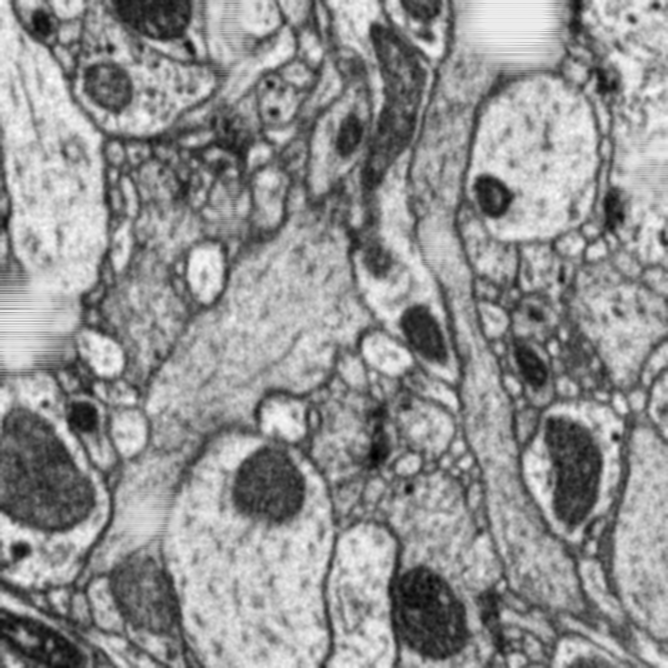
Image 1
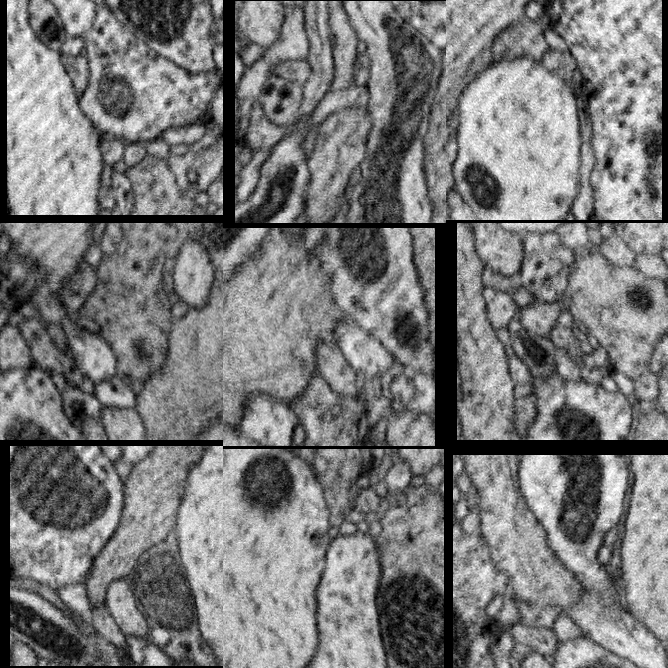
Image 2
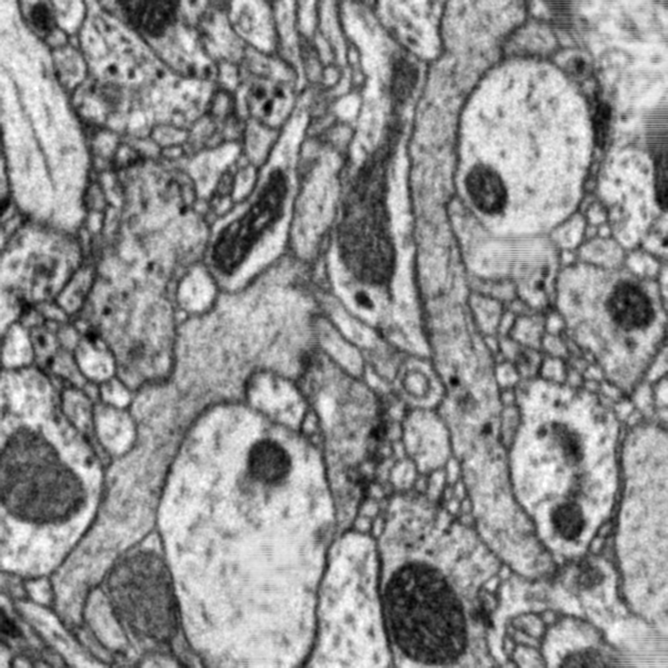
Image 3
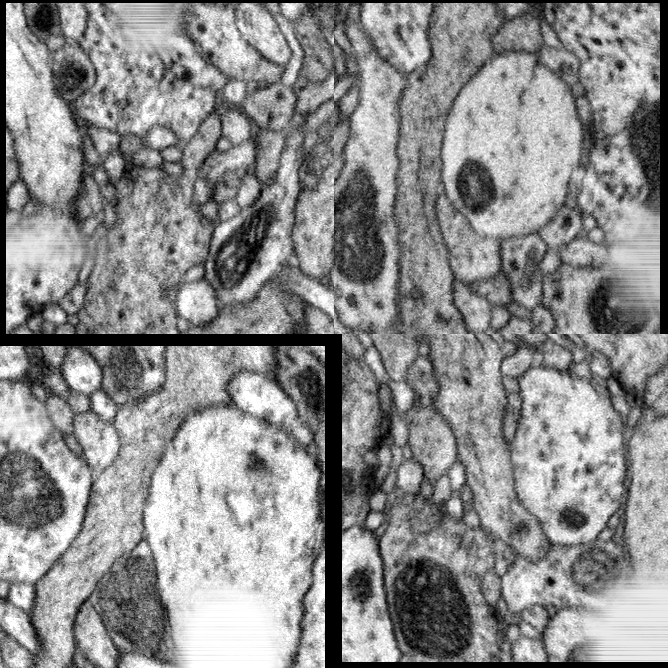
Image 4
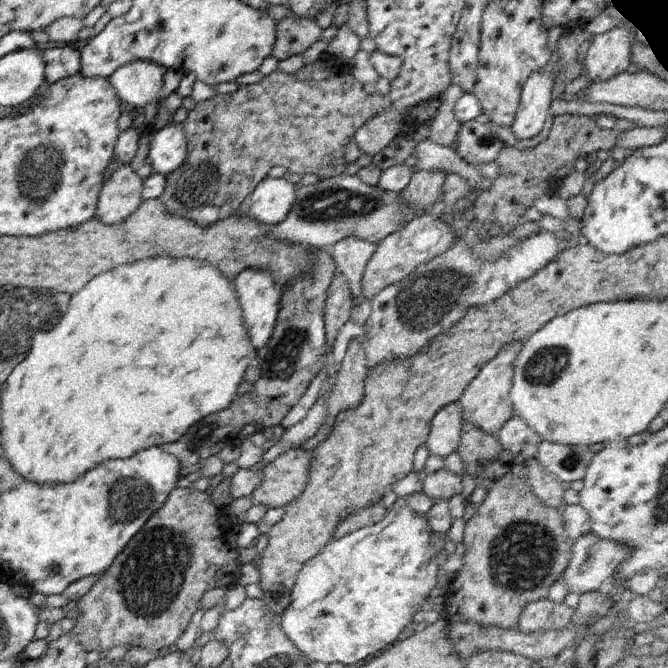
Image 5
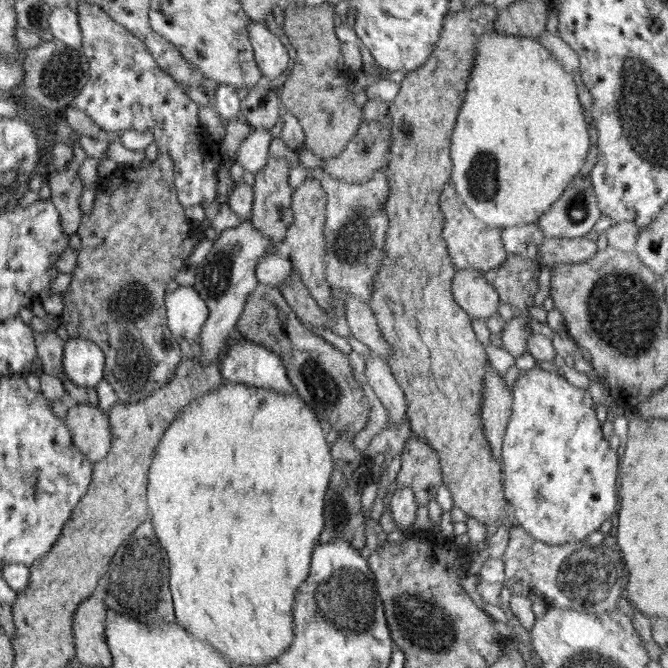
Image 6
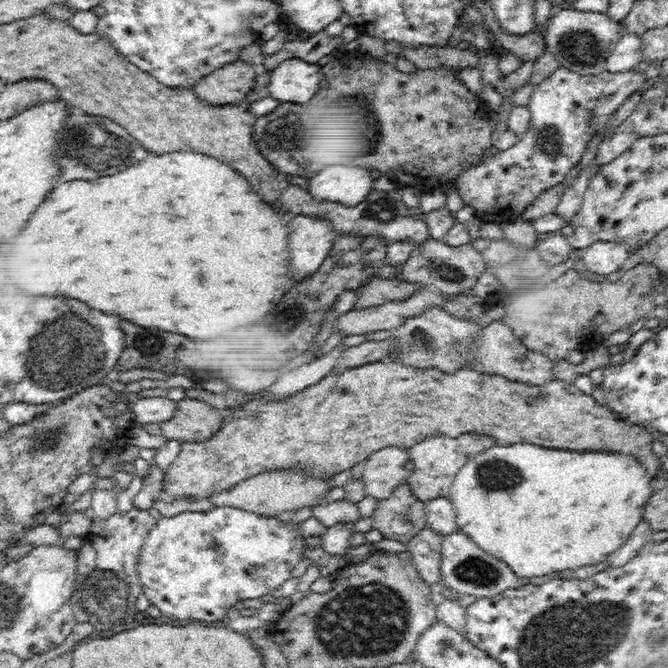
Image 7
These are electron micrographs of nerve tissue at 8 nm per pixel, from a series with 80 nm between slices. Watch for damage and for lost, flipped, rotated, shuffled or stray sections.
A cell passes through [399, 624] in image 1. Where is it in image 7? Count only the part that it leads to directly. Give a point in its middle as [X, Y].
[32, 467]

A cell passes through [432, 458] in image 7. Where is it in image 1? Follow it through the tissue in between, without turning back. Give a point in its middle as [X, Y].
[499, 262]

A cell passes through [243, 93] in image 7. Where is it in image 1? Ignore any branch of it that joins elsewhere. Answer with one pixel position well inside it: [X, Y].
[129, 428]

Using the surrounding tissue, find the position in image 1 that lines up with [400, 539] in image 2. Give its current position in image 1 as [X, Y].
[408, 530]

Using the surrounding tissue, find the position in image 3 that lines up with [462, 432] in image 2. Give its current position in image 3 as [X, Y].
[456, 439]

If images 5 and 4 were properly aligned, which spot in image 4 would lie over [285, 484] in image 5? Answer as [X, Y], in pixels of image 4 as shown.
[435, 455]

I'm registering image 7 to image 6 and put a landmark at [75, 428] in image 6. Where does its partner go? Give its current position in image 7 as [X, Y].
[230, 79]

